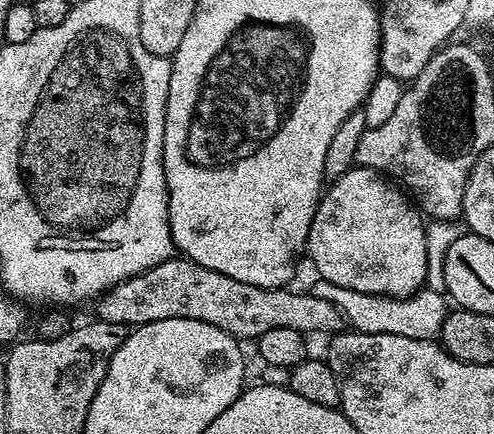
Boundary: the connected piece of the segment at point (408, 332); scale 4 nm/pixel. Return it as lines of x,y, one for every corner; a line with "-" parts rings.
320,278
315,282
314,286
311,286
311,292
318,298
333,303
342,312
346,323
360,334
389,334
434,341
439,338
439,332
449,313
446,297
426,288
409,297
391,298
383,294
355,292

